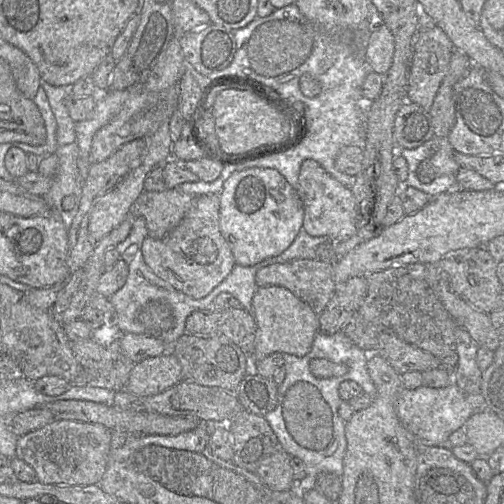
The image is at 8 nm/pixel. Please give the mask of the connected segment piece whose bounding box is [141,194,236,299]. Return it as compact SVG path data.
M206 194L194 198L191 208L170 233L162 239L147 236L141 247L150 270L193 299L207 296L236 265L231 248L220 231L219 212L219 195Z

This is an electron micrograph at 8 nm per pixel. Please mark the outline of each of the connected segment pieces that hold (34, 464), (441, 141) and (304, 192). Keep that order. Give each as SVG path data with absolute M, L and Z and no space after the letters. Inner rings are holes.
M54 420L46 426L19 437L16 457L29 464L43 484L68 486L98 485L106 470L111 433L98 423Z
M435 136L415 149L399 148L397 155L403 156L408 164L408 178L402 185L420 190L432 198L458 188L456 175L460 166L455 161L454 152L447 138Z
M314 160L303 162L296 192L302 201L302 228L312 237L328 237L343 242L357 233L357 207L351 189L343 186Z

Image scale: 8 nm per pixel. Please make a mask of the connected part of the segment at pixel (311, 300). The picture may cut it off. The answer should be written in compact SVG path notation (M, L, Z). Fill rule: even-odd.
M297 259L286 263L265 266L257 271L255 282L258 287L281 286L307 303L319 315L337 290L332 278L333 264L310 259Z

